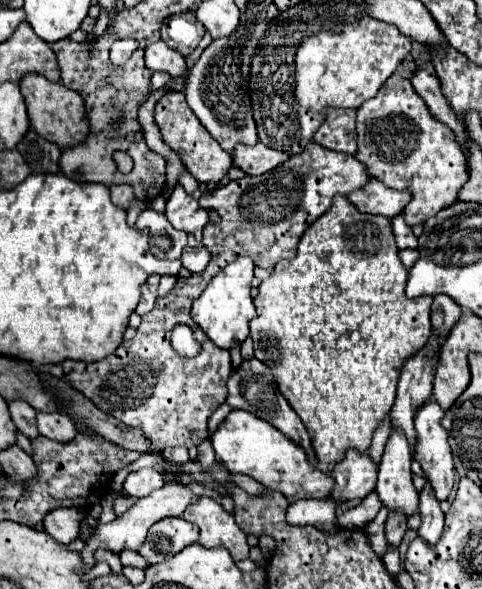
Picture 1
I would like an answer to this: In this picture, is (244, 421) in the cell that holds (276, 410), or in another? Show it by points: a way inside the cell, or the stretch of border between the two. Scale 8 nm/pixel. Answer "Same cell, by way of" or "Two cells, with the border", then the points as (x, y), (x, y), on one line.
Two cells, with the border (233, 409), (246, 410), (246, 412), (255, 414), (258, 418), (272, 424), (275, 429), (282, 432), (294, 444), (297, 444)

